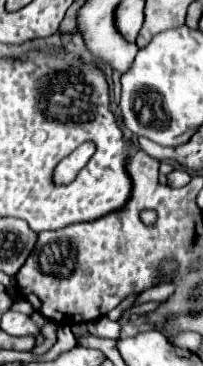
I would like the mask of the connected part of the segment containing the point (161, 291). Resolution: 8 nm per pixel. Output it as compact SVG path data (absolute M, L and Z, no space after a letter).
M160 284L151 289L148 289L137 296L136 302L130 307L133 308L149 301L164 301L166 300L175 290L173 284Z

